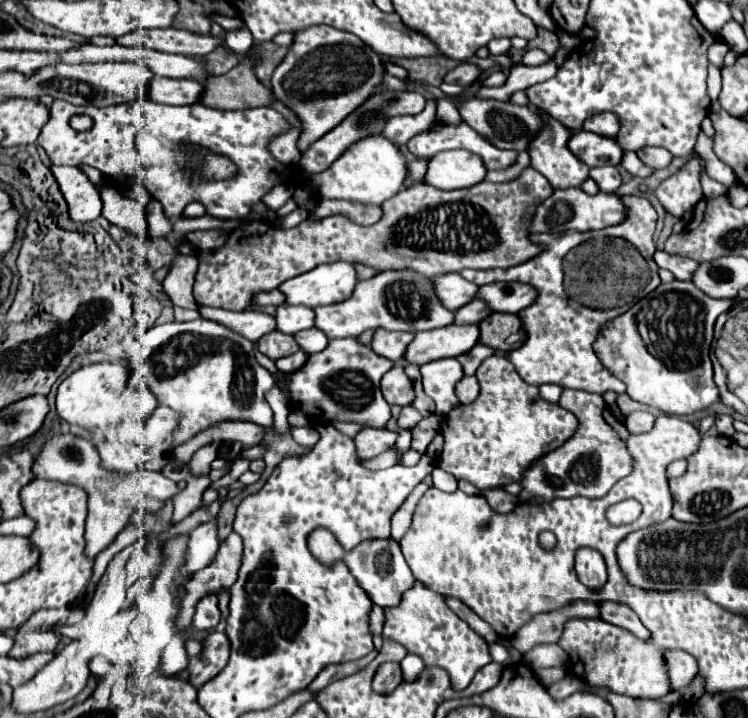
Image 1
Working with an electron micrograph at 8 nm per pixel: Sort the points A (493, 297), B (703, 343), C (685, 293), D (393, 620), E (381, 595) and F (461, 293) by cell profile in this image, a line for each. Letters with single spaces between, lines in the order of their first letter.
A
B C
D
E
F

